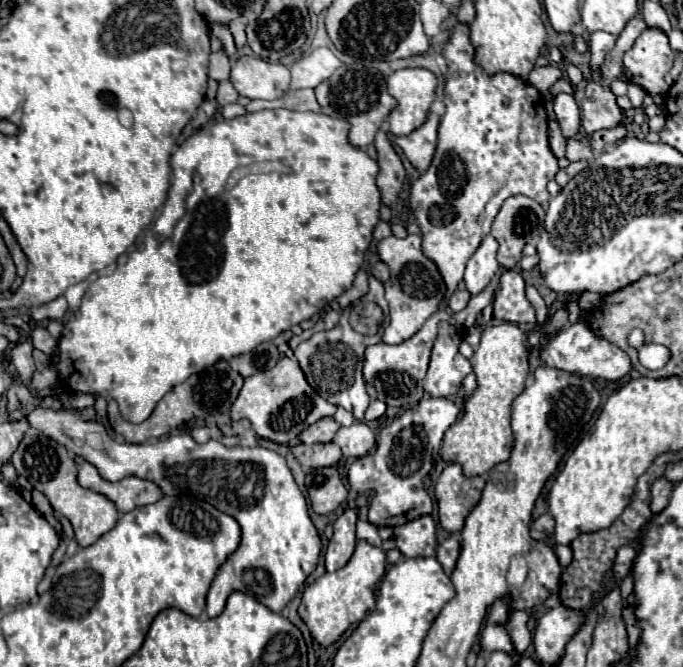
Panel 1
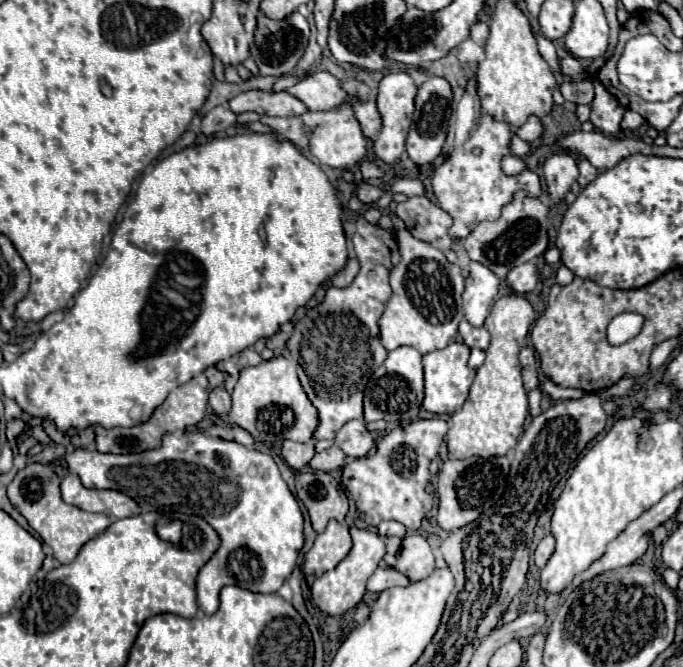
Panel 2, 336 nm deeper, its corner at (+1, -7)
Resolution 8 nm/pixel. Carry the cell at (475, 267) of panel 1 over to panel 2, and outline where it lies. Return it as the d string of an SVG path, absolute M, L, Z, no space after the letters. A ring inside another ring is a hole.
M470 262L470 274L466 278L466 290L462 294L462 310L464 318L480 328L490 314L490 308L498 296L500 280L498 276L486 268L484 264Z

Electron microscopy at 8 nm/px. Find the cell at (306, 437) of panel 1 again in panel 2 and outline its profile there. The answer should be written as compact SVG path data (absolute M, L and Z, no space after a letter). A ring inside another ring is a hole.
M284 440L282 444L282 458L286 460L286 464L294 470L302 470L314 456L314 444L302 444L302 442L292 442L292 440Z

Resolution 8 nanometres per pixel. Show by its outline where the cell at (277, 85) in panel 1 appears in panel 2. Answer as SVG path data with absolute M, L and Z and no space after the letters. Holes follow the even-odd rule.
M250 90L244 92L228 102L230 110L234 114L242 112L256 112L260 116L302 116L308 108L300 104L294 96L288 96L288 92L260 92L260 90Z

